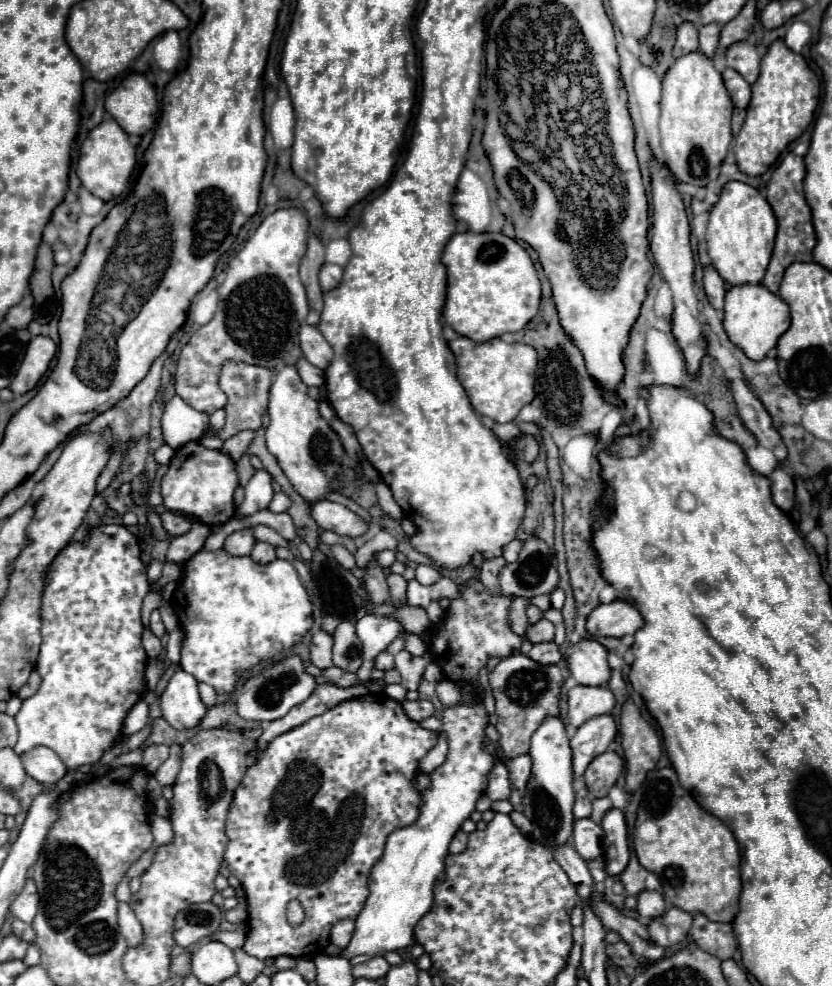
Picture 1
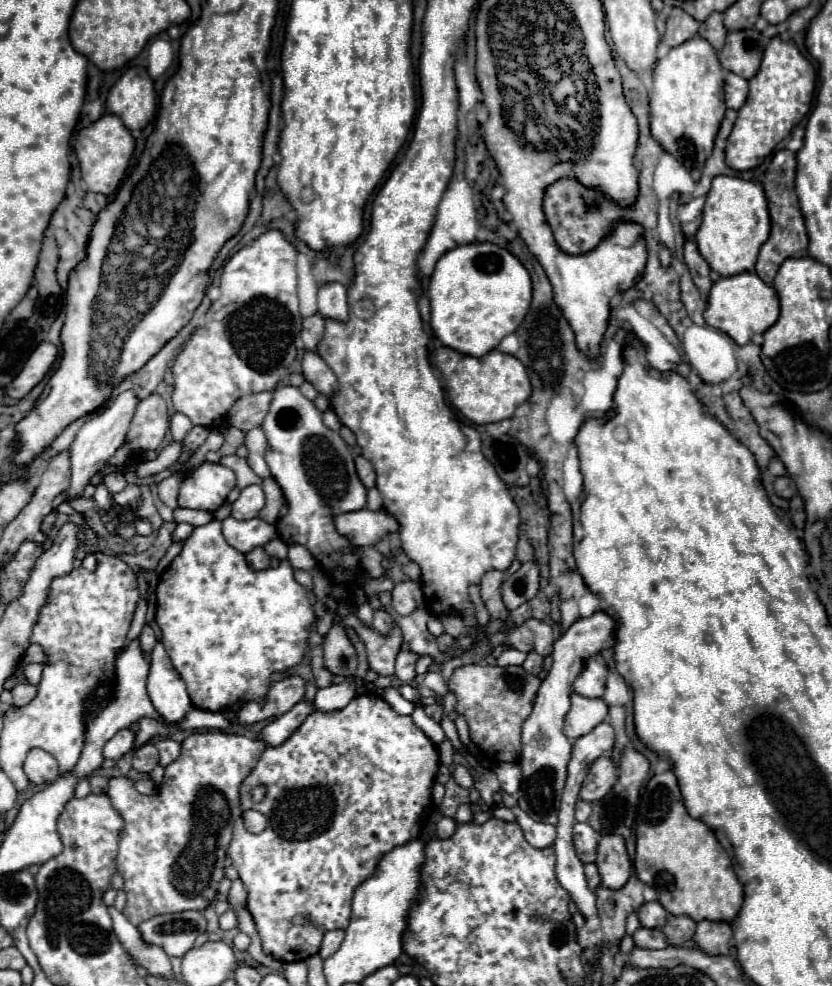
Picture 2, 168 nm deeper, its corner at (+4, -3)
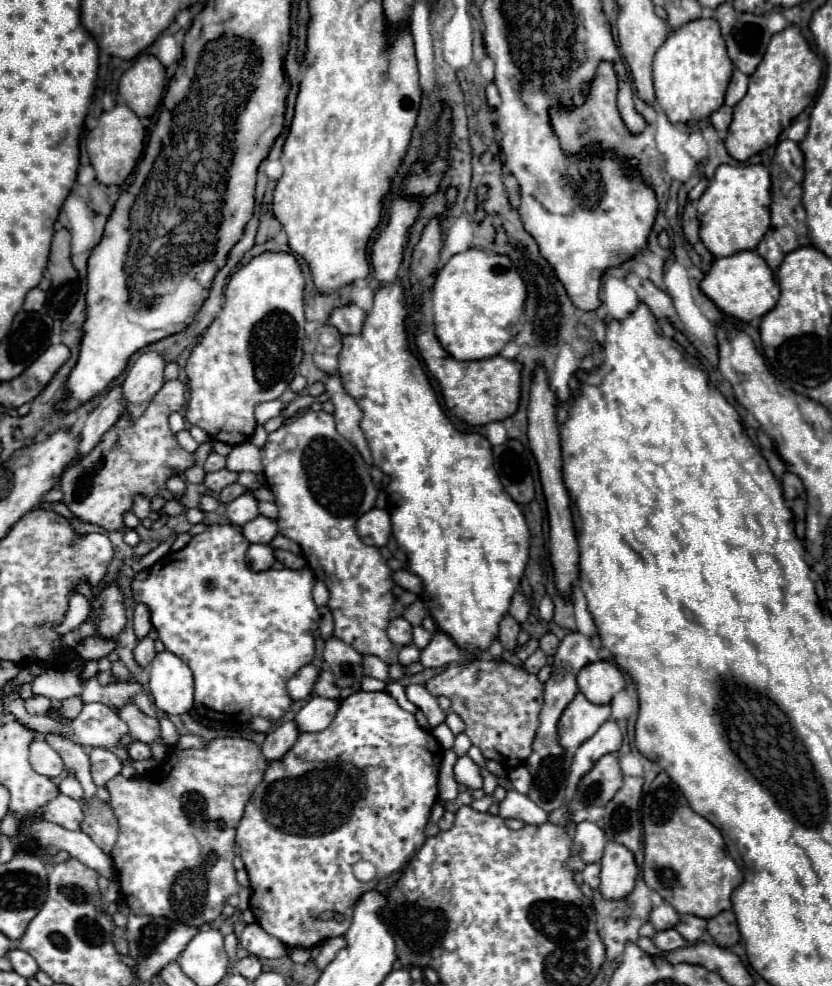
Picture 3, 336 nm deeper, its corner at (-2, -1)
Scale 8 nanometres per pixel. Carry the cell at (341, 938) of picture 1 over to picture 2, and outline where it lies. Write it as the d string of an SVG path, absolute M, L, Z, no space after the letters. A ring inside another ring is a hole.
M332 930L332 932L326 932L318 954L320 954L322 958L330 958L330 956L332 956L332 954L340 948L342 940L344 940L344 932L342 932L342 930Z

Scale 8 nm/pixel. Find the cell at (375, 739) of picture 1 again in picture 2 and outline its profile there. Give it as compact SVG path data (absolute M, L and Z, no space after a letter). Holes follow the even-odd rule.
M362 694L352 698L352 702L348 706L344 706L342 710L334 712L334 714L318 714L312 712L302 726L282 744L276 748L266 748L264 754L260 756L256 768L248 774L248 778L242 782L240 788L240 802L242 802L242 810L258 810L260 814L264 814L268 818L266 828L260 834L250 834L244 828L244 820L238 818L234 822L234 836L232 842L228 846L228 856L232 858L234 868L240 874L240 880L244 882L246 890L248 890L248 902L246 908L250 910L254 922L256 922L256 930L262 938L262 946L264 952L282 960L282 962L296 962L296 960L306 960L308 956L314 956L320 950L322 944L322 936L326 930L346 930L346 926L350 924L350 902L352 902L352 894L354 888L358 884L362 884L366 878L370 878L376 872L376 866L380 862L380 858L384 854L388 854L392 848L402 846L414 838L420 836L424 822L430 820L432 816L432 784L434 784L434 776L440 768L440 756L438 756L438 746L414 724L414 720L410 716L400 716L396 714L386 700L380 694ZM262 784L266 788L266 794L262 798L262 802L254 802L250 796L250 790L254 786ZM298 914L306 914L312 918L314 926L294 926L292 918Z

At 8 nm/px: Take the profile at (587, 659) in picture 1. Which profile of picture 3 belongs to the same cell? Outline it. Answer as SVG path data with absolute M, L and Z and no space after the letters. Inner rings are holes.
M606 660L592 662L578 672L580 692L594 704L608 704L616 692L624 690L624 686L622 672Z

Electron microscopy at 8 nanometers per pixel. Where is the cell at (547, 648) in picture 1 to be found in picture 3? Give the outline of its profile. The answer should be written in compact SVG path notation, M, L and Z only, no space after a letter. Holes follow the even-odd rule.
M538 648L526 662L524 662L524 668L530 672L530 674L538 674L538 670L546 664L546 654Z

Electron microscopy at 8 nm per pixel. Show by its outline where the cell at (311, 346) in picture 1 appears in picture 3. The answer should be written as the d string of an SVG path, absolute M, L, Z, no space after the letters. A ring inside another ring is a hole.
M328 374L324 380L324 388L326 388L326 394L330 396L330 402L334 404L334 420L336 420L338 432L352 446L356 446L356 450L362 454L362 458L368 462L368 466L372 466L368 442L366 442L366 438L358 426L360 418L362 418L362 410L356 406L352 396L348 396L348 392L344 392L342 380L338 376Z

